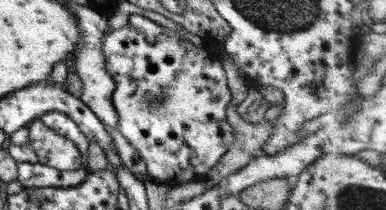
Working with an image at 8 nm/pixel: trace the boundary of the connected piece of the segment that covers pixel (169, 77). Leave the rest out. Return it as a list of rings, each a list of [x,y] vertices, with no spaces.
[[[129,24],[103,37],[102,53],[105,70],[113,81],[110,103],[116,113],[117,129],[138,152],[147,174],[168,187],[196,182],[204,177],[233,140],[233,129],[225,117],[231,95],[217,56],[189,41],[178,41],[172,35],[146,39]]]

